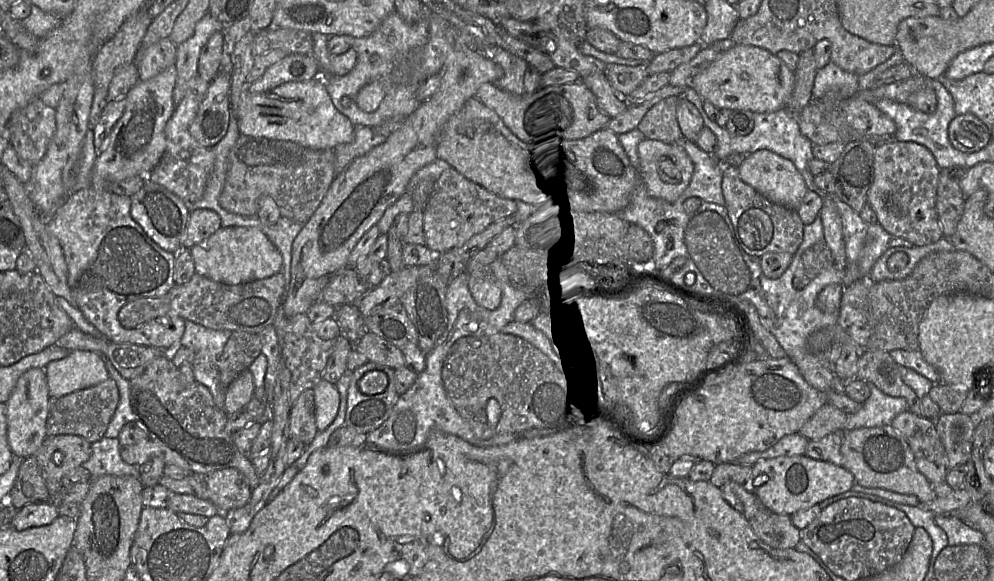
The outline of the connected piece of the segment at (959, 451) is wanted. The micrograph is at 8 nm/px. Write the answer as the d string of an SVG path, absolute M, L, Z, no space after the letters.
M960 411L941 413L935 419L935 428L944 445L948 469L966 465L972 452L975 427L975 418Z

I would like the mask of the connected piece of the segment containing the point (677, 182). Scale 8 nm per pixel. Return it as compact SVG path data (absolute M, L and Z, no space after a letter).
M644 139L638 145L639 175L647 193L667 202L676 201L688 186L693 174L693 163L683 147L657 140Z

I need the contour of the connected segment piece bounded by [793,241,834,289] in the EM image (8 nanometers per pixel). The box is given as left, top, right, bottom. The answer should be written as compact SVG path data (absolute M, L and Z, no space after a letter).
M820 242L807 249L795 271L793 286L802 288L807 281L834 265L832 253L826 242Z

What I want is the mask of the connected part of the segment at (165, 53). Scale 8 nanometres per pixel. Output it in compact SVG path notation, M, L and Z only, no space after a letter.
M169 37L152 44L144 51L142 58L137 61L139 80L151 79L174 65L176 56L177 46Z

